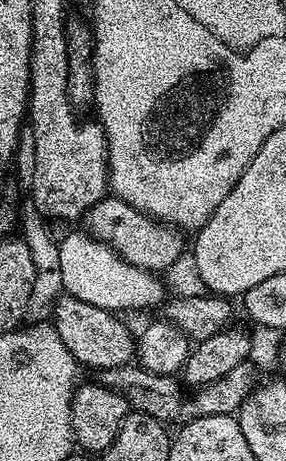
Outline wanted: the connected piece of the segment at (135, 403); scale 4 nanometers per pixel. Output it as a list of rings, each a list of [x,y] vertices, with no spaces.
[[[252,361],[238,364],[236,368],[231,368],[231,372],[227,372],[227,376],[219,376],[219,380],[211,380],[211,384],[196,387],[186,398],[182,383],[174,375],[147,372],[139,364],[121,366],[118,370],[100,371],[99,381],[102,386],[119,392],[119,396],[127,400],[130,411],[138,410],[147,416],[155,416],[155,420],[166,424],[184,424],[203,416],[236,415],[249,391],[254,389],[253,377],[257,370],[253,365]]]

